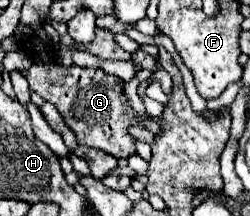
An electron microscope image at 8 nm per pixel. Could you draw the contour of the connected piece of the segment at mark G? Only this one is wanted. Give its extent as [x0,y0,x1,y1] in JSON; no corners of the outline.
[21,59,153,159]

